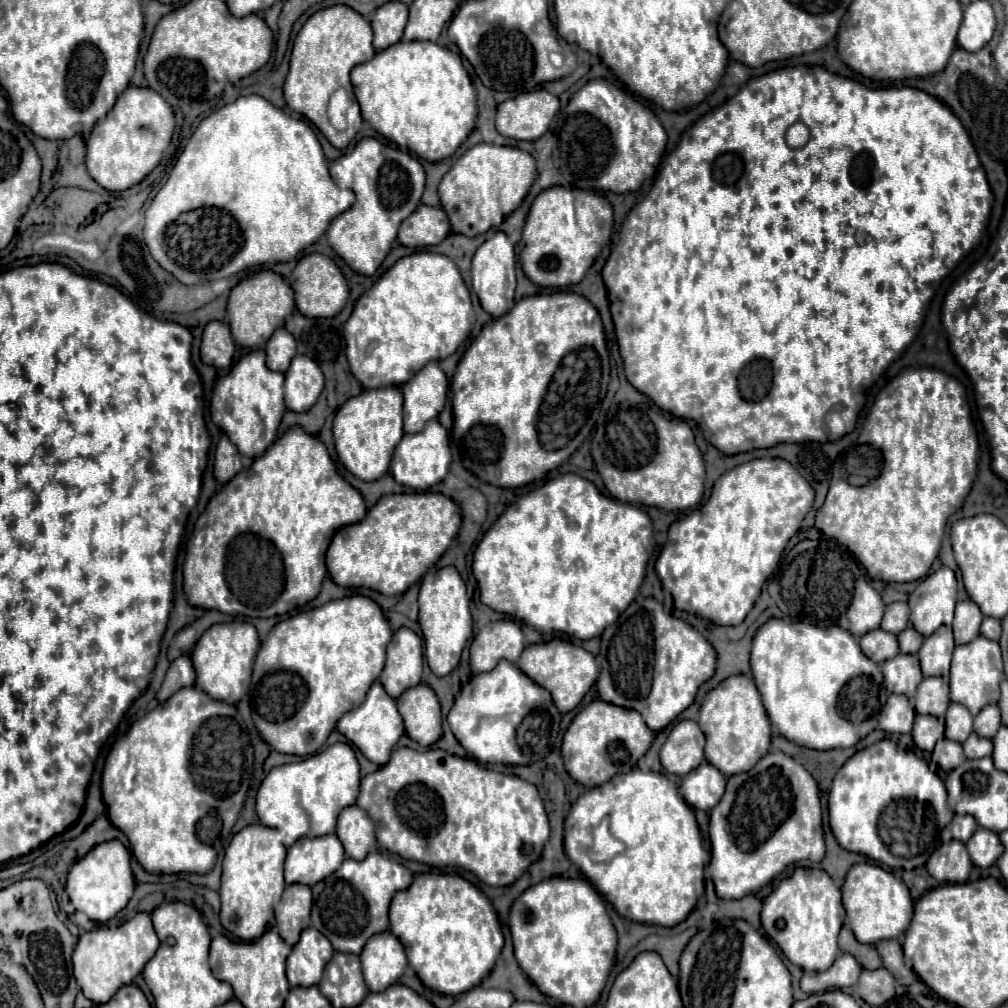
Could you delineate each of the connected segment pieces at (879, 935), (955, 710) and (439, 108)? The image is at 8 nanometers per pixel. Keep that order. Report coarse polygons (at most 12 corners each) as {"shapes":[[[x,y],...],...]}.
{"shapes":[[[869,863],[843,883],[859,943],[897,939],[913,917],[907,885]],[[951,703],[945,737],[963,743],[973,727],[967,707]],[[399,41],[351,71],[363,119],[425,161],[477,119],[457,53]]]}

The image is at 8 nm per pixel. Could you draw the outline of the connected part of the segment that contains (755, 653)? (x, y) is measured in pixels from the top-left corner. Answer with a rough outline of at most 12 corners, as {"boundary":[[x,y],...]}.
{"boundary":[[771,618],[769,721],[829,751],[877,729],[881,669],[845,629]]}

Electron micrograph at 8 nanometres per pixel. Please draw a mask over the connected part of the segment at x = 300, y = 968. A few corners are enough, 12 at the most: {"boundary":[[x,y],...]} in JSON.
{"boundary":[[317,929],[301,933],[287,959],[289,985],[317,985],[333,947]]}

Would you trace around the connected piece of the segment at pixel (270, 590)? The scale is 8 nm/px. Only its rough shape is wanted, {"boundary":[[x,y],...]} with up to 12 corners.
{"boundary":[[299,427],[237,473],[189,541],[189,605],[305,607],[367,513]]}

